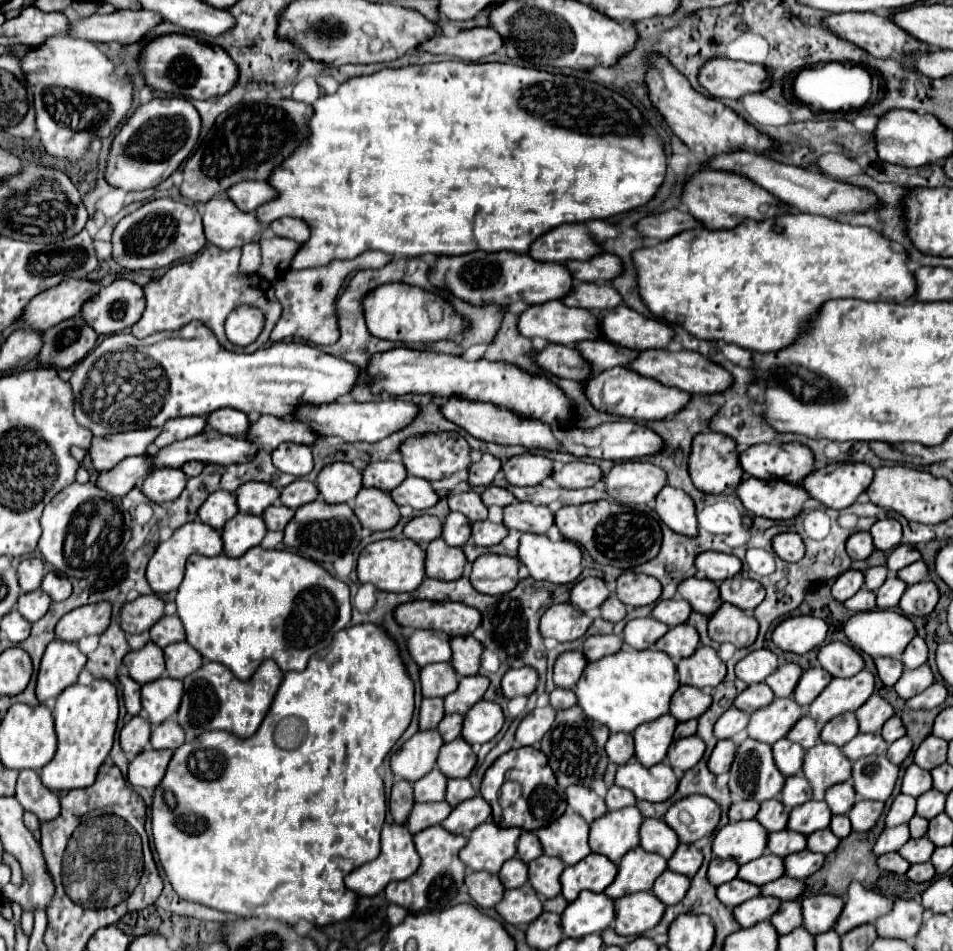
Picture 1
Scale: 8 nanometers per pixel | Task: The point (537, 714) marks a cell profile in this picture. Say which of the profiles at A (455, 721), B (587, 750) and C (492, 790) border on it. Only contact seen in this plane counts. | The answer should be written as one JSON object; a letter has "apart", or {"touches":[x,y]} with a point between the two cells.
{"A":"apart","B":{"touches":[548,729]},"C":{"touches":[526,746]}}

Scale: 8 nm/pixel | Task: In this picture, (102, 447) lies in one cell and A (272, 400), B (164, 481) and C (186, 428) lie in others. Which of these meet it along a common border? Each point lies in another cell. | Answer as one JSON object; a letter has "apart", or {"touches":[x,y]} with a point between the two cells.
{"A":{"touches":[126,431]},"B":"apart","C":{"touches":[156,436]}}

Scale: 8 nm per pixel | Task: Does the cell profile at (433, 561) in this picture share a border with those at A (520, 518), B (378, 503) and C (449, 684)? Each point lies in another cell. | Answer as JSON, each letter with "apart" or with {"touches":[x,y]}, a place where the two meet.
{"A":"apart","B":"apart","C":"apart"}

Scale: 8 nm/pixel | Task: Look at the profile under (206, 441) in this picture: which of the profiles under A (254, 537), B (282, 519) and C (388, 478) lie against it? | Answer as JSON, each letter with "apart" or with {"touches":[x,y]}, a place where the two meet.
{"A":"apart","B":"apart","C":"apart"}

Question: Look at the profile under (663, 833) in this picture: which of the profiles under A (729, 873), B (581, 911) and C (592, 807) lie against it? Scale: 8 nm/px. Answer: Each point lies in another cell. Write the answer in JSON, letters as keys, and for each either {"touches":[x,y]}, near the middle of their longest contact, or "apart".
{"A":"apart","B":"apart","C":"apart"}

